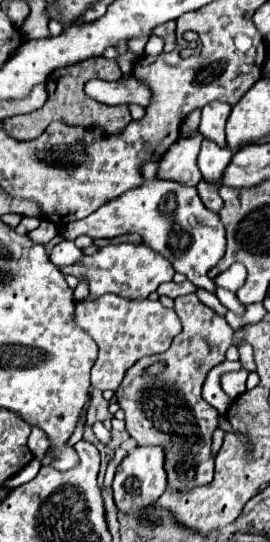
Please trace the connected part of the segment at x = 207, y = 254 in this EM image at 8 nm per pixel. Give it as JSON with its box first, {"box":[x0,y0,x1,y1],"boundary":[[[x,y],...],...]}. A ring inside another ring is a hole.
{"box":[63,178,227,294],"boundary":[[[156,178],[145,181],[143,186],[99,206],[87,218],[67,224],[63,236],[67,240],[75,240],[83,234],[91,238],[115,238],[129,232],[139,234],[147,246],[165,256],[175,272],[185,274],[195,286],[215,294],[217,286],[207,278],[207,272],[223,258],[227,246],[225,228],[219,216],[205,208],[195,186]]]}

